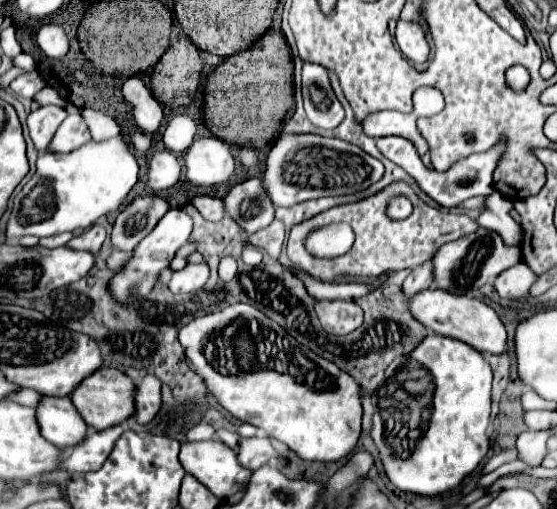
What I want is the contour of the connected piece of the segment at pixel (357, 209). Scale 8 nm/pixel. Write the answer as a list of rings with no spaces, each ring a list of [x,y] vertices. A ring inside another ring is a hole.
[[[394,183],[392,187],[386,187],[384,191],[380,191],[378,195],[372,195],[360,203],[350,203],[350,205],[340,205],[334,209],[328,209],[312,219],[308,219],[306,223],[296,225],[290,231],[288,237],[288,257],[292,263],[300,265],[304,271],[324,279],[324,281],[332,281],[336,275],[354,275],[360,279],[366,277],[378,277],[382,273],[392,273],[392,271],[400,271],[400,269],[412,269],[428,259],[432,259],[432,255],[448,241],[464,237],[468,233],[472,233],[478,227],[478,223],[474,219],[470,219],[468,215],[452,215],[452,213],[442,213],[434,207],[428,207],[412,189],[408,183]],[[392,189],[408,189],[404,191],[404,197],[410,199],[412,203],[412,213],[406,219],[394,221],[386,215],[386,207],[390,203],[390,199],[396,197],[396,193]],[[328,223],[348,223],[354,229],[354,245],[348,253],[334,257],[334,259],[310,259],[312,255],[306,251],[304,247],[304,239],[306,235],[316,229],[316,227],[324,227]]]

